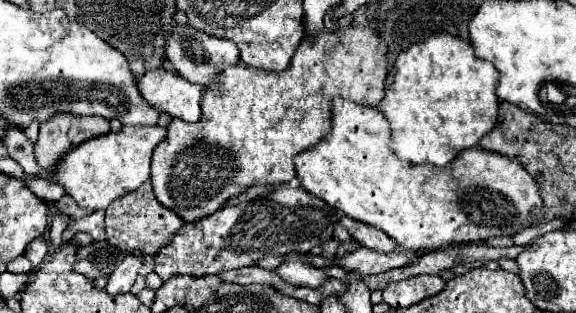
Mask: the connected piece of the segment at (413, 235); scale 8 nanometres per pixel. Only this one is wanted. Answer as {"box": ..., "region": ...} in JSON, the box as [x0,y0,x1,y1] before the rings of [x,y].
{"box":[294,98,540,250],"region":[[[336,98],[330,112],[330,132],[316,146],[294,158],[296,178],[320,200],[354,220],[376,226],[398,246],[406,250],[438,250],[452,242],[480,242],[492,236],[512,236],[530,226],[530,212],[534,206],[540,206],[540,196],[536,180],[518,162],[482,150],[480,146],[462,150],[444,168],[400,162],[388,148],[388,122],[376,108]]]}

